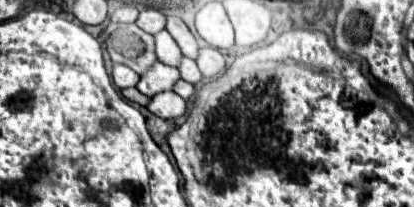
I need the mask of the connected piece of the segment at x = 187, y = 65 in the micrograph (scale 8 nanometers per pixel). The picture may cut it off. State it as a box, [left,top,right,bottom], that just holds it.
[179,57,203,85]

